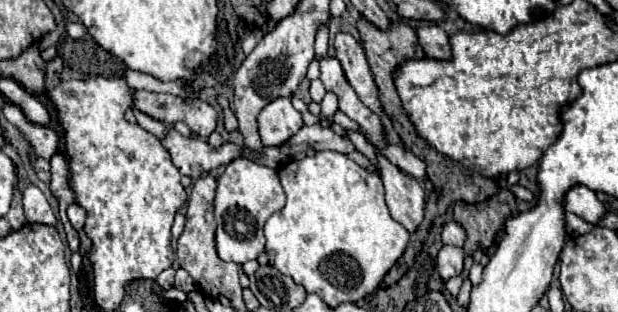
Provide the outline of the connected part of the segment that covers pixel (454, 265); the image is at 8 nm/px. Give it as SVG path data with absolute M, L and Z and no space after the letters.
M442 246L436 258L438 274L442 280L450 280L462 272L462 262L464 262L464 250L458 246Z

